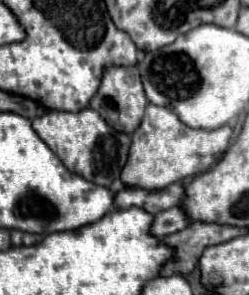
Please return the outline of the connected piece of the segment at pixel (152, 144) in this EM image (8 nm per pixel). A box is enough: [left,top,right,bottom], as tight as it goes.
[120,103,232,189]

